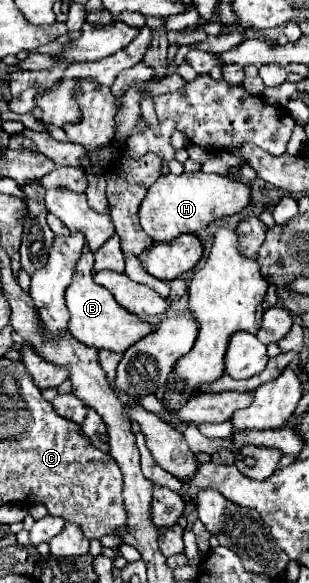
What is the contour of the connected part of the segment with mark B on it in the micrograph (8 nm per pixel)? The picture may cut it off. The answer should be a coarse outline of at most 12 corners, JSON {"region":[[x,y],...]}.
{"region":[[86,244],[66,290],[68,330],[98,350],[126,352],[154,326],[92,280]]}

